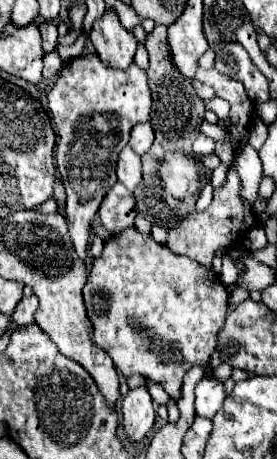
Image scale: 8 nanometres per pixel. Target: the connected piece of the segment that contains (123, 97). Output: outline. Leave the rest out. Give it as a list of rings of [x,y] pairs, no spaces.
[[[82,54],[64,64],[62,72],[56,78],[54,88],[48,92],[52,122],[54,122],[54,130],[58,136],[56,166],[58,166],[58,172],[64,180],[64,188],[66,188],[66,214],[64,216],[68,222],[74,252],[78,254],[80,260],[88,258],[88,246],[90,246],[94,218],[98,214],[98,208],[100,208],[106,192],[116,184],[118,154],[128,144],[132,126],[136,126],[138,122],[150,120],[152,94],[150,94],[150,86],[148,86],[148,76],[136,64],[132,64],[132,70],[120,72],[120,70],[104,66],[96,54]]]

